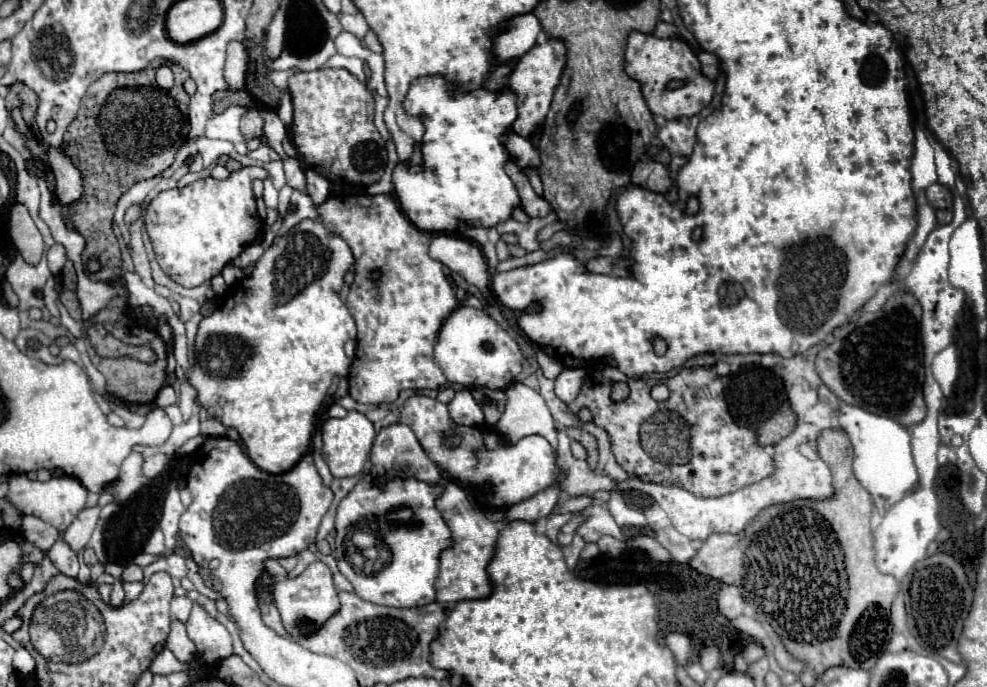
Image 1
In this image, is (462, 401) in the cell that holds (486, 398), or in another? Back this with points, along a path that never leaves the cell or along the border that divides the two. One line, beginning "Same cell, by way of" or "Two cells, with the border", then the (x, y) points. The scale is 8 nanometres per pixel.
Two cells, with the border (470, 389), (471, 394), (475, 397), (477, 404), (481, 407), (481, 410), (483, 411), (484, 426)

